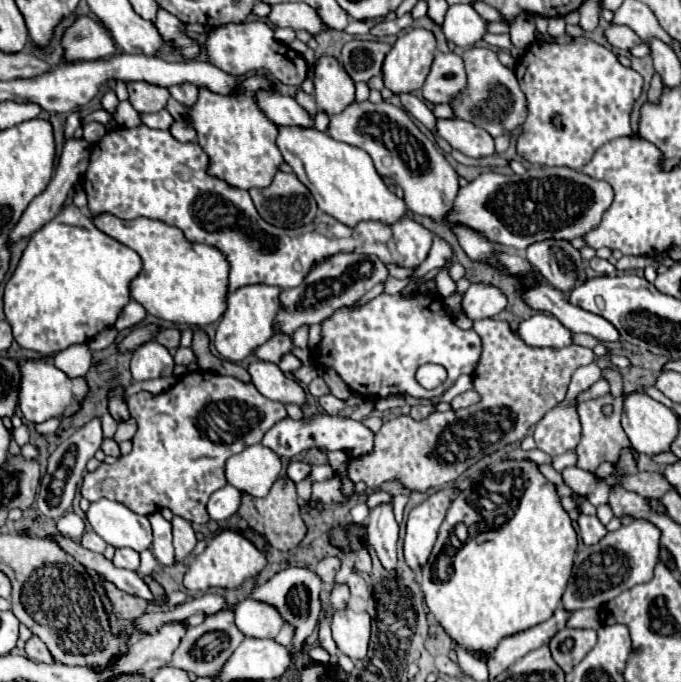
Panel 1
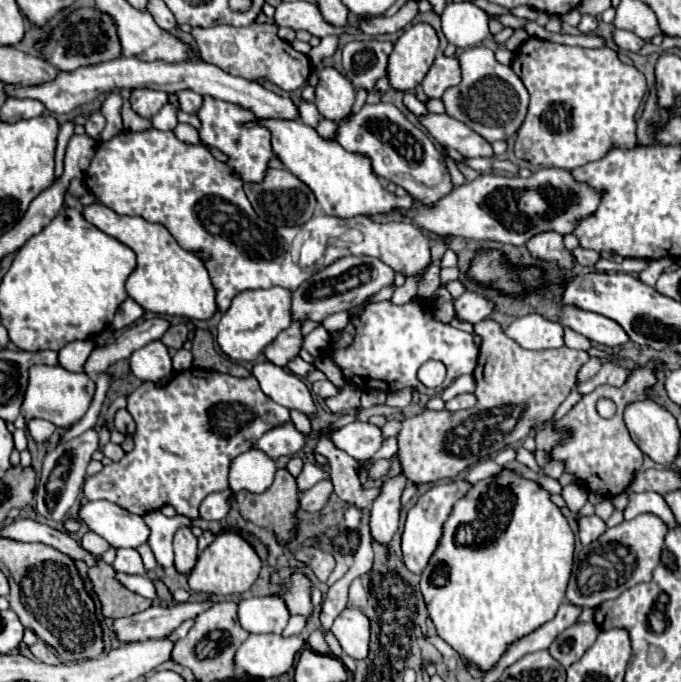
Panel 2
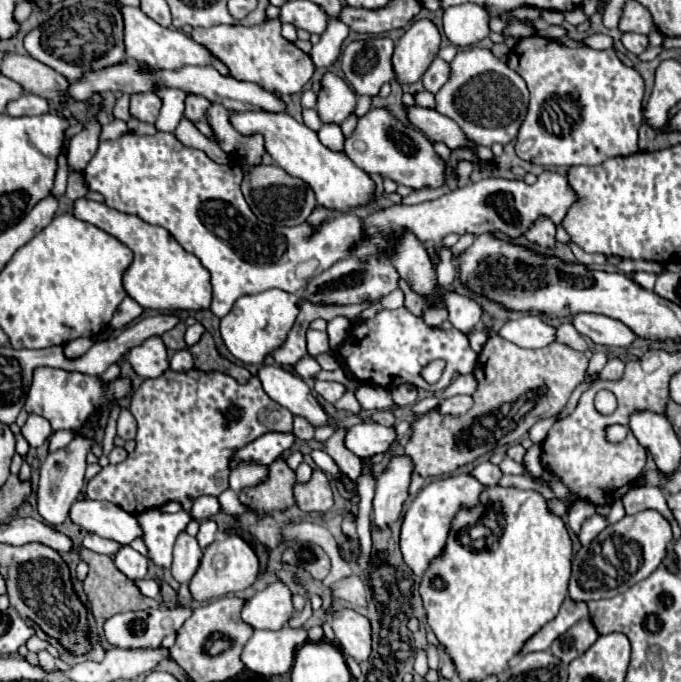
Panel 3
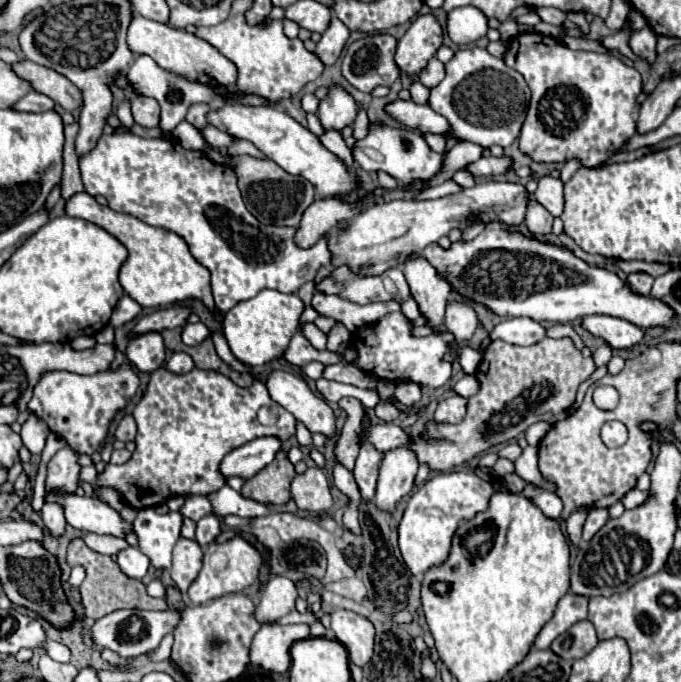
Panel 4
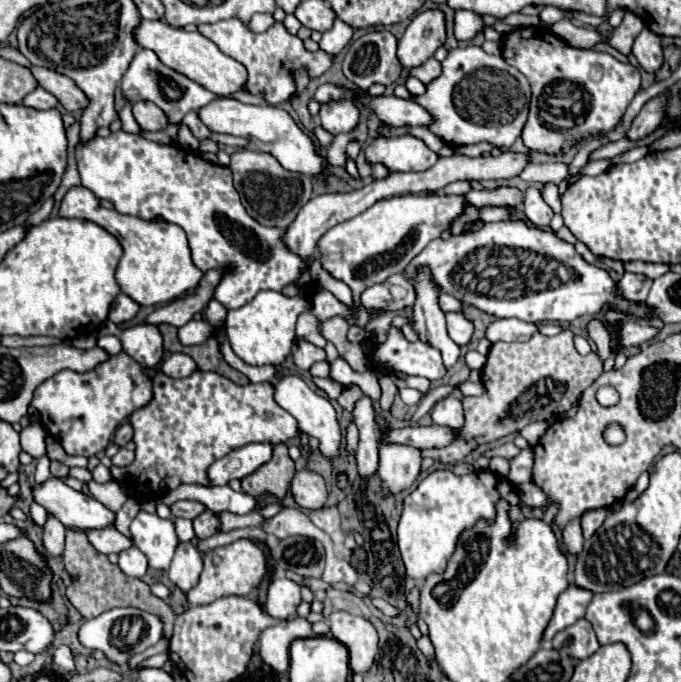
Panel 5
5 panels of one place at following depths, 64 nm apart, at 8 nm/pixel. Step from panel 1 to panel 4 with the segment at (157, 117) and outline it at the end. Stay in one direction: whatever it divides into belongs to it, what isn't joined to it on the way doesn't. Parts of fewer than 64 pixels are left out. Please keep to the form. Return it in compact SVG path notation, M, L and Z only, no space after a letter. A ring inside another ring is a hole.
M138 54L132 62L132 68L126 72L126 80L128 84L134 84L134 92L140 94L140 96L150 96L154 100L158 100L160 108L162 108L162 116L160 116L160 128L162 132L172 132L186 116L188 108L192 104L210 104L210 102L216 102L222 104L224 98L214 94L210 86L204 86L204 84L198 84L194 80L188 80L184 76L178 76L174 72L168 72L164 68L160 68L150 56L146 54Z

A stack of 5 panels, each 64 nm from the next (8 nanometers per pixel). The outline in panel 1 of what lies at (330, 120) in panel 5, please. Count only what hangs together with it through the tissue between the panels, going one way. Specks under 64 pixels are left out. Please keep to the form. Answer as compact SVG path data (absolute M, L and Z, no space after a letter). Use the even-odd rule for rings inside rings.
M330 56L318 60L314 70L314 98L318 108L328 116L340 114L354 102L354 82L338 60Z

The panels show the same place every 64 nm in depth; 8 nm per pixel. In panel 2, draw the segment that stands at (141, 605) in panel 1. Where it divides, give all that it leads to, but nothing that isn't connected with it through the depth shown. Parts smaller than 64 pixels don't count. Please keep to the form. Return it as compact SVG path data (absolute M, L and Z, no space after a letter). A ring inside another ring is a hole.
M96 556L96 564L92 568L88 568L88 578L92 582L92 590L96 592L96 596L100 600L102 614L106 618L132 616L132 614L142 612L144 608L152 606L152 600L142 598L142 596L130 592L126 586L122 586L116 580L116 570L98 556Z

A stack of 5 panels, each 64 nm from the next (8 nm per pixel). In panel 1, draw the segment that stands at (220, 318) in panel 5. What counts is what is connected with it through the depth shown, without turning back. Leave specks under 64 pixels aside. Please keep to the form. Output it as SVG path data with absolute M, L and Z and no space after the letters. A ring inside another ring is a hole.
M102 212L92 216L92 222L98 226L98 230L126 244L142 258L142 270L130 282L130 296L140 302L148 314L154 314L162 320L196 326L212 324L224 314L228 262L216 248L206 244L192 244L178 228L172 228L160 220L120 220Z

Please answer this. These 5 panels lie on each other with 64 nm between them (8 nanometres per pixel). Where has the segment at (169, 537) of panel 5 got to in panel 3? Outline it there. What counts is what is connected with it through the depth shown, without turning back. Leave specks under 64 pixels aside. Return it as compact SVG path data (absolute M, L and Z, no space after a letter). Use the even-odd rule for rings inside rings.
M152 508L140 512L136 520L142 528L142 540L148 548L148 558L160 568L170 568L174 540L190 522L188 512L166 514L160 512L158 508Z

